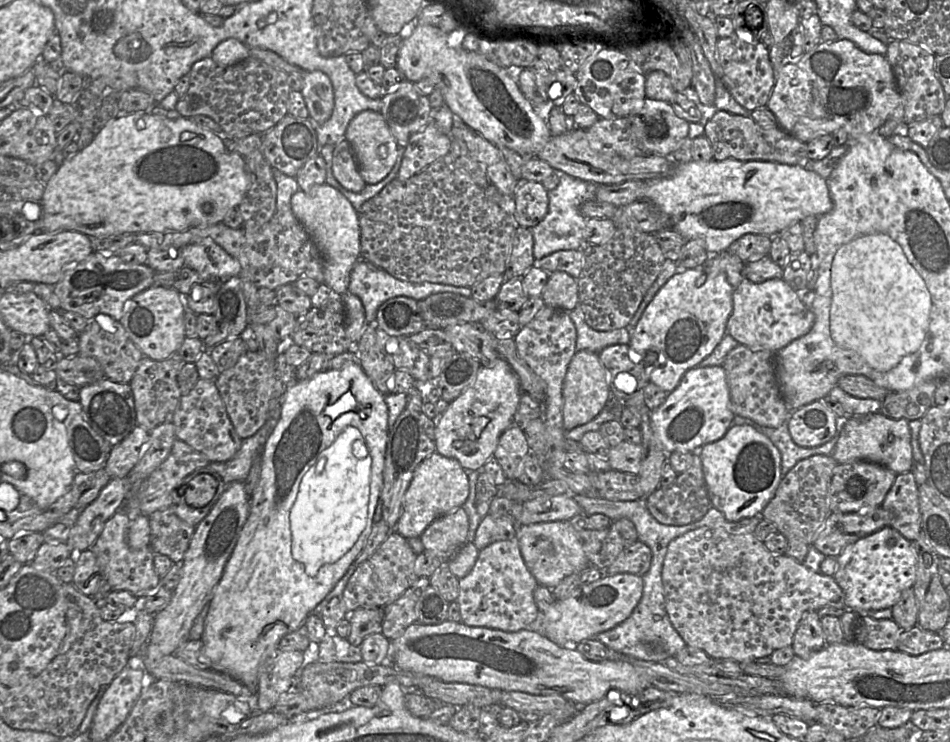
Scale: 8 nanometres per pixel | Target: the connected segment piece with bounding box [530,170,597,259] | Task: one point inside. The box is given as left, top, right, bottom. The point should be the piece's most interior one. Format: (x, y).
(562, 228)

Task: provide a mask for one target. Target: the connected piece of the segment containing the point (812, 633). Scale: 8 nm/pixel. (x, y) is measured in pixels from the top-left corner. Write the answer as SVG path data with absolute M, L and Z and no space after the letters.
M818 611L805 612L796 629L792 648L796 656L808 658L827 645Z

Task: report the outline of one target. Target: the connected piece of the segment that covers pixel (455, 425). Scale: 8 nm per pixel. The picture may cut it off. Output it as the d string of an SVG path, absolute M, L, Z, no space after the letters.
M497 357L486 367L482 366L474 382L449 403L447 410L436 421L434 431L436 452L456 459L466 471L483 470L484 464L493 457L501 434L514 423L522 393L518 377L502 357Z

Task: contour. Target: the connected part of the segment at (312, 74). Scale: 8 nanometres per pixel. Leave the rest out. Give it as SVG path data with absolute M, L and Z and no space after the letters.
M309 71L304 75L301 90L309 117L316 123L327 121L334 109L334 92L329 77L322 71Z

